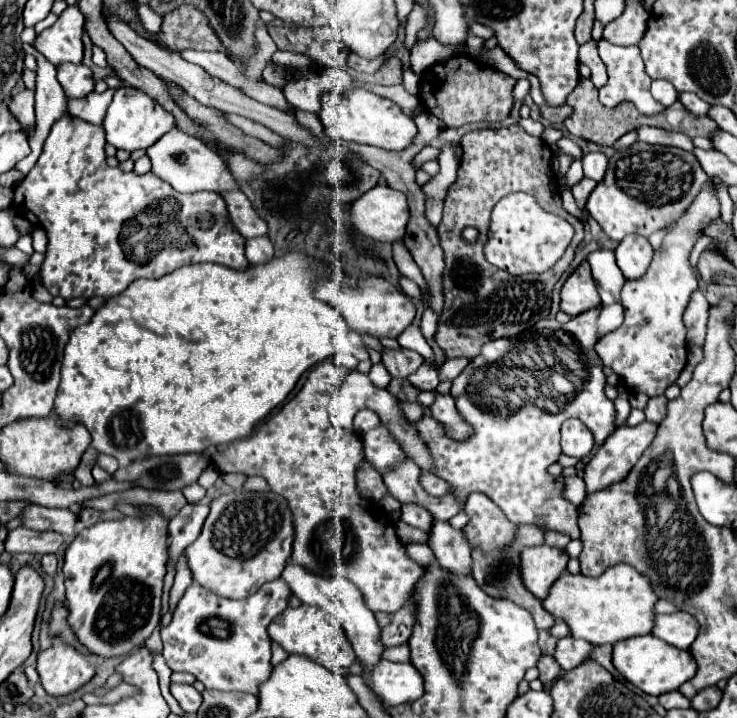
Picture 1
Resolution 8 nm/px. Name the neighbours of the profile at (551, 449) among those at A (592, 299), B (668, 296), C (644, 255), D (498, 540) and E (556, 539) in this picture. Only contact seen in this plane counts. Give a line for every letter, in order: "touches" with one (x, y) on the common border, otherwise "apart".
A: touches (596, 288)
B: touches (612, 329)
C: touches (617, 266)
D: touches (494, 502)
E: touches (559, 532)

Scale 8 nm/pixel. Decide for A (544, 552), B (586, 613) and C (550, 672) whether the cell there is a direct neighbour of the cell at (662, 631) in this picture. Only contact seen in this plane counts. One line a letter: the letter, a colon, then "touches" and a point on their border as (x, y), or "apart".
A: apart
B: touches (654, 623)
C: apart

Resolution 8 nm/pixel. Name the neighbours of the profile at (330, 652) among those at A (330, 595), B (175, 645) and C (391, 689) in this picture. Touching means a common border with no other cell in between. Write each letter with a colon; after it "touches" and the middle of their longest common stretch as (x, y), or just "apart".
A: touches (349, 642)
B: touches (271, 621)
C: apart

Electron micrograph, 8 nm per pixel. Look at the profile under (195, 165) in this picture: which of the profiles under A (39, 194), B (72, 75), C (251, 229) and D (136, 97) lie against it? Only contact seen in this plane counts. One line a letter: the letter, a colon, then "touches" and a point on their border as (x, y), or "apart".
A: touches (181, 191)
B: apart
C: touches (230, 189)
D: touches (161, 136)

